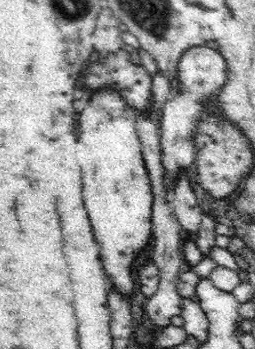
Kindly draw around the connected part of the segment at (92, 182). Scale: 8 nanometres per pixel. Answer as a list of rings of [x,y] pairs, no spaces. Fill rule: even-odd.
[[[98,91],[91,95],[88,105],[80,112],[78,117],[78,163],[82,167],[82,197],[84,207],[88,211],[88,219],[94,231],[94,239],[100,253],[100,267],[108,277],[110,289],[121,293],[130,300],[134,297],[134,277],[132,277],[132,263],[142,253],[150,241],[150,207],[153,206],[152,183],[146,162],[143,159],[141,143],[137,132],[136,122],[138,114],[133,109],[128,109],[122,99],[111,91]]]

